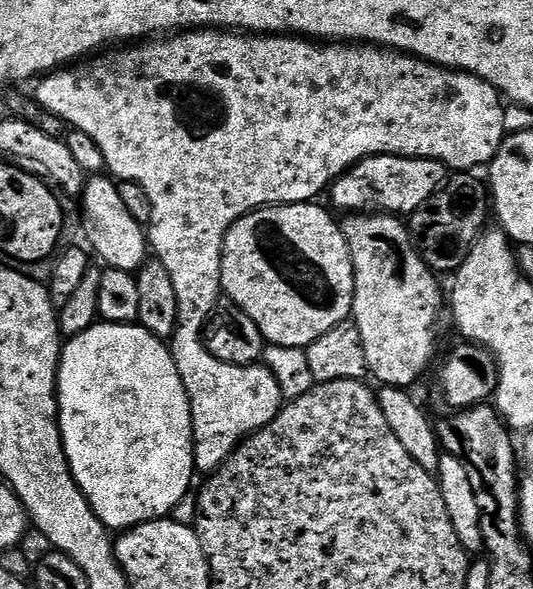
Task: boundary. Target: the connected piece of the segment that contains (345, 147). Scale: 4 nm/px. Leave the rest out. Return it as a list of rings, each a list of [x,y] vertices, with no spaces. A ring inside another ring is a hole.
[[[190,28],[184,32],[173,32],[168,36],[157,36],[152,40],[142,41],[140,44],[129,44],[124,48],[109,48],[104,52],[98,53],[96,56],[86,57],[84,60],[78,61],[76,64],[66,65],[64,68],[58,68],[42,77],[36,83],[37,94],[35,93],[35,101],[42,111],[46,114],[54,114],[59,116],[72,129],[79,132],[87,132],[87,136],[91,136],[91,140],[95,140],[95,144],[99,144],[99,152],[103,152],[103,160],[105,161],[108,173],[114,179],[122,182],[134,182],[139,184],[139,188],[143,188],[143,192],[147,192],[147,200],[151,200],[151,220],[147,223],[147,237],[156,261],[163,264],[163,268],[167,268],[167,272],[171,275],[171,284],[175,284],[175,304],[177,305],[177,326],[173,329],[173,337],[171,339],[171,349],[173,359],[175,360],[175,368],[179,368],[179,376],[183,380],[183,388],[187,388],[187,396],[191,404],[191,416],[193,417],[193,464],[198,471],[202,470],[202,475],[208,476],[213,471],[218,470],[233,453],[235,447],[242,440],[255,433],[256,430],[262,430],[275,416],[280,412],[283,405],[283,397],[281,388],[275,376],[265,364],[252,364],[249,366],[240,366],[239,364],[227,364],[223,360],[219,360],[219,356],[211,356],[209,349],[205,347],[203,331],[206,322],[209,321],[209,312],[211,309],[211,301],[209,302],[209,290],[215,292],[221,290],[221,253],[223,252],[223,244],[230,226],[244,216],[251,213],[252,210],[260,210],[262,206],[283,206],[290,202],[311,202],[318,196],[317,193],[328,191],[333,183],[337,181],[341,175],[347,173],[349,169],[357,162],[361,162],[364,158],[372,158],[375,154],[397,154],[401,158],[430,158],[436,162],[441,162],[446,168],[453,172],[473,172],[476,166],[481,168],[488,167],[493,161],[494,156],[499,152],[499,148],[503,144],[505,135],[505,106],[503,105],[503,95],[500,90],[496,90],[491,83],[483,80],[474,74],[468,74],[466,70],[450,70],[447,66],[437,66],[434,62],[427,62],[423,58],[414,58],[411,54],[402,54],[399,50],[391,50],[388,46],[375,46],[372,44],[346,44],[340,40],[330,41],[328,44],[318,44],[316,41],[310,40],[304,36],[278,36],[276,34],[254,34],[252,32],[234,32],[228,28]],[[189,290],[197,290],[197,294],[193,294],[189,298]]]

